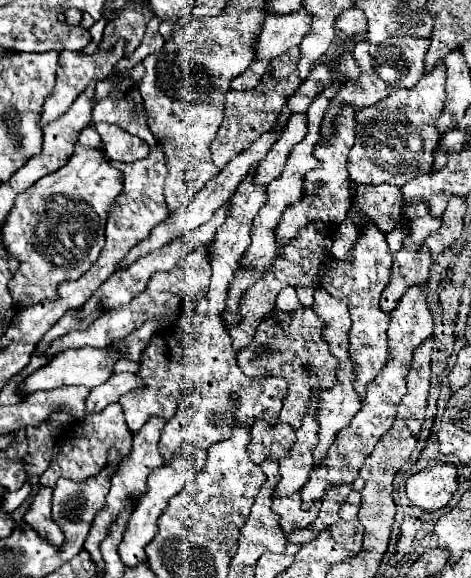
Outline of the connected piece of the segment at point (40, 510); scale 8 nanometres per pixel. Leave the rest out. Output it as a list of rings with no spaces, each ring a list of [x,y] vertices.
[[[40,488],[38,494],[32,498],[30,510],[24,516],[24,522],[44,540],[48,540],[52,546],[62,548],[64,534],[58,528],[58,524],[52,520],[52,490]]]

